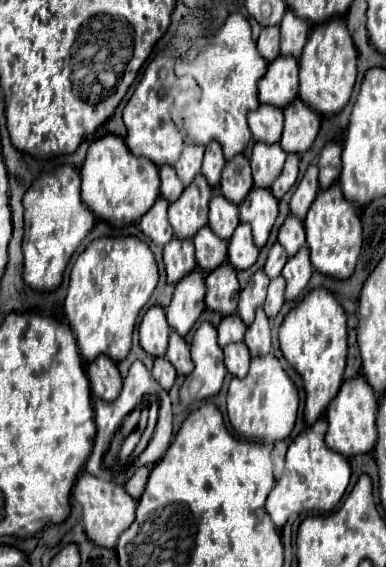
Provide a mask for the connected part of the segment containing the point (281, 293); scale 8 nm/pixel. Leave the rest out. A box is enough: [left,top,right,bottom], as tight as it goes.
[263,277,285,319]

